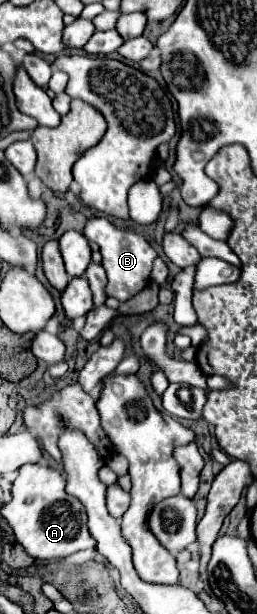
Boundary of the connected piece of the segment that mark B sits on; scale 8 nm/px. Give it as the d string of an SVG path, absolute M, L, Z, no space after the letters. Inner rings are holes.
M106 217L88 219L86 225L84 225L84 235L90 241L100 245L100 253L104 257L102 265L104 265L106 277L108 277L108 287L106 287L108 297L116 297L120 303L124 303L148 285L152 263L156 259L156 251L148 245L148 241L144 237L140 237L132 231L116 229Z

